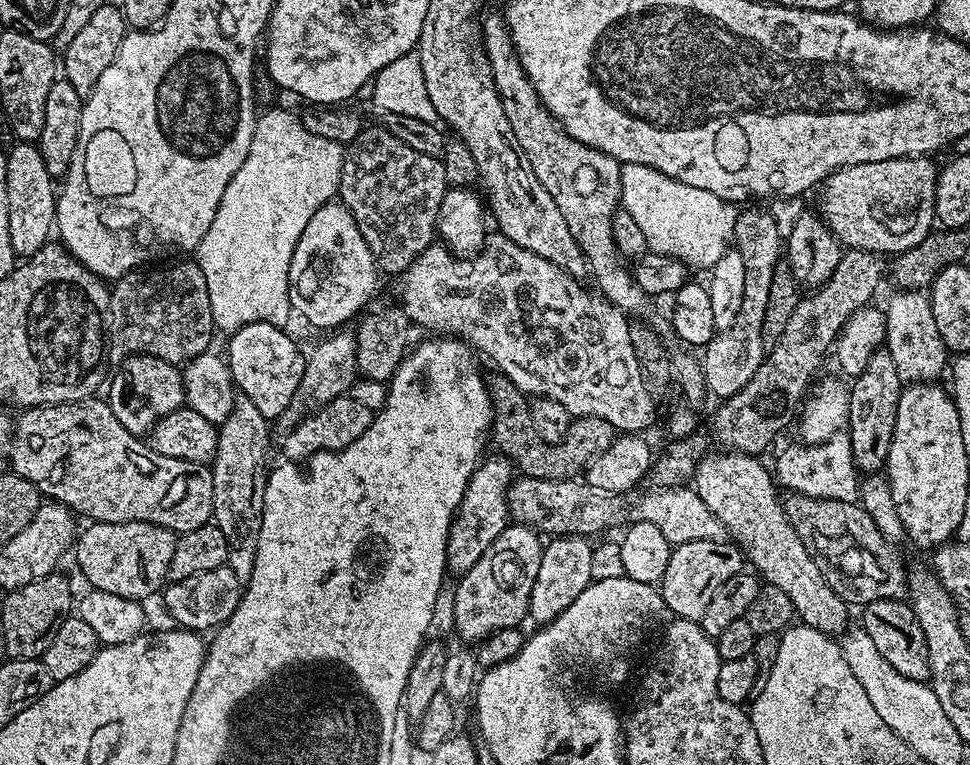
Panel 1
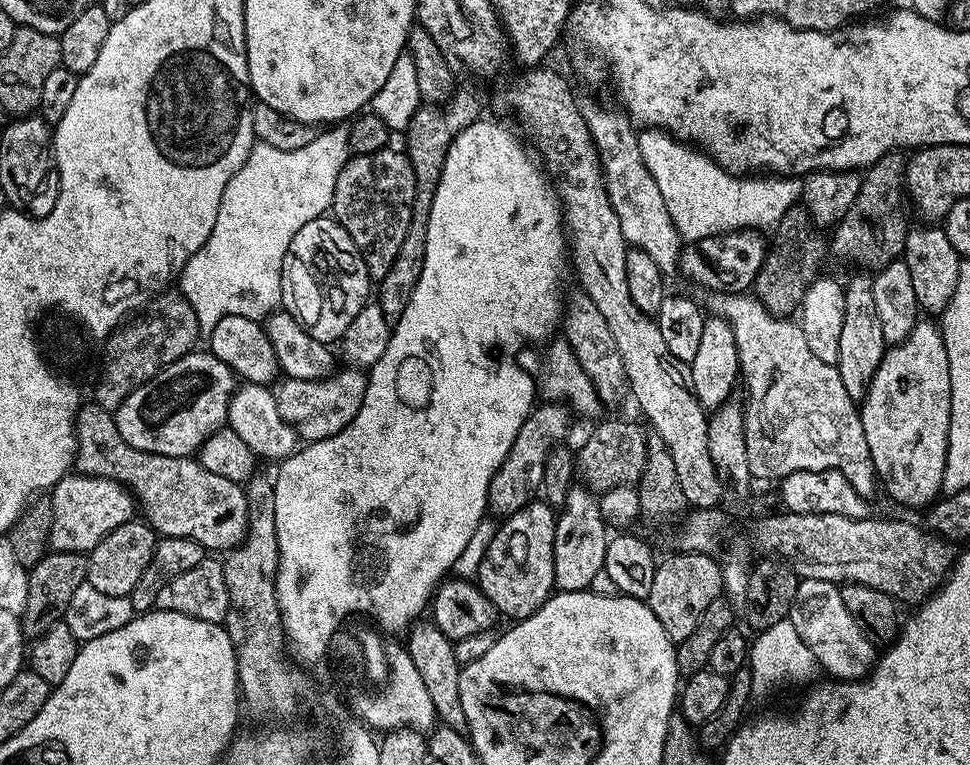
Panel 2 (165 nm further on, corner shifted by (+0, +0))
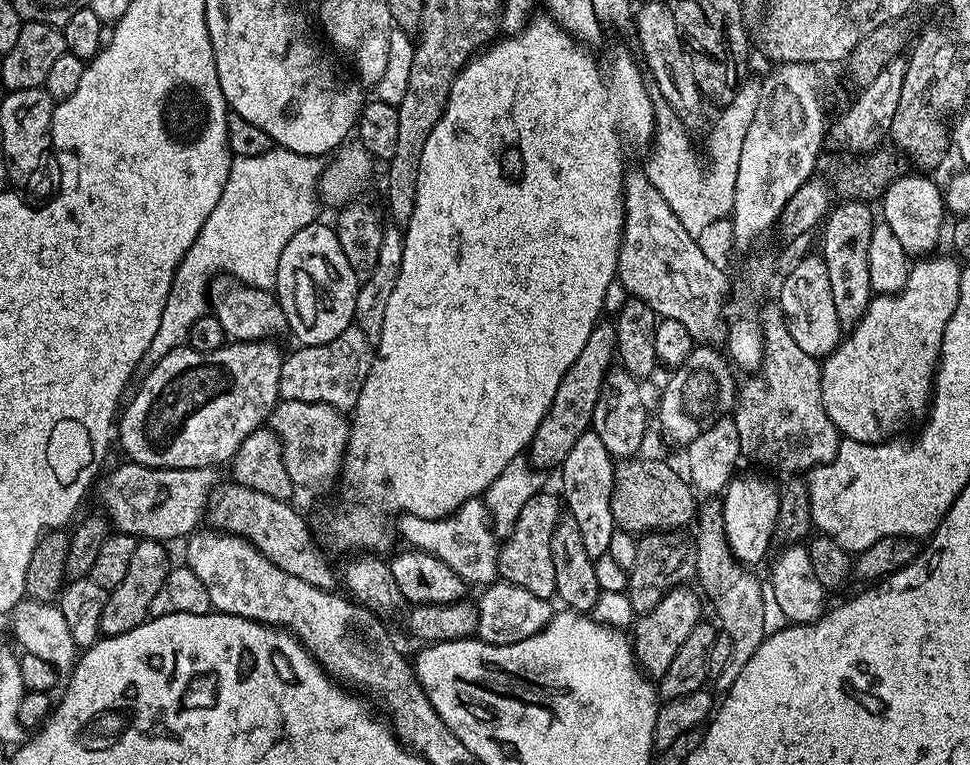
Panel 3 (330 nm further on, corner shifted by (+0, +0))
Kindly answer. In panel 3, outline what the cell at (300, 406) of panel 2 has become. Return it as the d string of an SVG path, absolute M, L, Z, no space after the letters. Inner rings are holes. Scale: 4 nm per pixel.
M358 327L347 328L325 344L297 347L297 352L287 353L280 367L280 400L314 402L337 410L351 410L362 394L362 382L370 374L374 355L373 341Z

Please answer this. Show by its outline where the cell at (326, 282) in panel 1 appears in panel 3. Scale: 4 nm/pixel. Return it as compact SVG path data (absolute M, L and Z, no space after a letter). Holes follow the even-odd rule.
M313 222L298 230L286 242L282 258L278 258L274 293L288 320L287 331L293 332L304 346L338 338L342 330L353 327L356 319L358 279L339 245L335 227L320 223Z

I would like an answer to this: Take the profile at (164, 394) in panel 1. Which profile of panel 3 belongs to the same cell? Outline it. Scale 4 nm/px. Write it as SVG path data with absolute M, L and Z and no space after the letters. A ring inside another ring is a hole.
M265 339L255 343L225 342L220 348L215 348L209 352L199 352L196 348L181 346L174 351L168 352L156 364L147 369L148 377L140 384L140 389L136 392L136 397L132 401L127 401L122 415L118 420L118 444L124 447L124 452L129 461L134 464L145 464L151 468L216 468L220 464L227 465L234 458L238 446L246 442L254 430L265 427L266 421L271 417L272 411L280 400L280 367L284 361L282 352L272 345L271 339Z

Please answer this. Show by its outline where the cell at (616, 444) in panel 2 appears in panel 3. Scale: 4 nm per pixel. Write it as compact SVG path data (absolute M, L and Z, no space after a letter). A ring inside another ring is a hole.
M644 455L624 458L616 464L611 506L617 525L633 534L687 529L687 524L697 519L698 511L698 500L689 481L681 473L680 477L666 461L651 460Z

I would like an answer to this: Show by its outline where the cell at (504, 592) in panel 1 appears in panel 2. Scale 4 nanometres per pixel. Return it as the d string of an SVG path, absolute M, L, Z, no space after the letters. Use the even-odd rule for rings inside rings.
M537 498L497 527L493 541L482 558L478 583L486 598L494 602L501 617L509 616L512 622L525 620L553 595L556 517L553 507Z

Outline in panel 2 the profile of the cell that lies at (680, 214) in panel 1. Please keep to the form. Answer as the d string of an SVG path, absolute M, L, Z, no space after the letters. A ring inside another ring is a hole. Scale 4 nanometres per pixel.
M644 128L638 135L638 150L642 150L642 162L658 182L666 210L670 210L670 218L684 242L742 228L772 230L802 196L801 181L793 175L733 174L715 164L707 152L677 140L662 128Z

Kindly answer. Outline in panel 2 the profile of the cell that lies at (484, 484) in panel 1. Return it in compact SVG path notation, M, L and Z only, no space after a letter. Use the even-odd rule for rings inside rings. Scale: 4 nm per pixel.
M540 402L532 409L532 413L522 422L522 430L518 430L518 438L514 438L514 446L510 446L510 454L498 466L494 478L488 487L488 506L497 517L507 518L513 516L522 506L531 504L537 499L538 493L543 486L543 466L546 464L547 455L550 454L553 447L559 445L564 440L563 436L568 432L568 416L570 412L565 405L559 402Z

